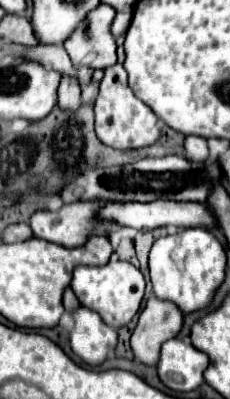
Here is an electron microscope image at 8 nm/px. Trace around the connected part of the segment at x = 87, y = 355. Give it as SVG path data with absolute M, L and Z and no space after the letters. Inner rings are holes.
M78 306L72 312L74 328L70 330L70 346L76 356L80 356L86 364L98 366L106 360L108 350L116 346L118 334L110 328L100 314L86 306Z

